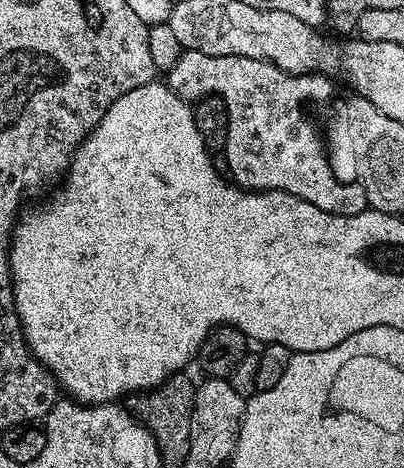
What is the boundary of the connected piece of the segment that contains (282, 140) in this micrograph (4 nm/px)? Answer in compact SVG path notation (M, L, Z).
M191 49L182 52L168 74L170 90L181 97L201 99L213 95L224 99L228 107L224 156L233 184L251 191L288 191L325 213L356 215L368 207L364 187L336 179L319 126L317 129L310 122L305 109L309 101L329 102L335 96L333 83L320 73L285 73L267 61L204 55Z

